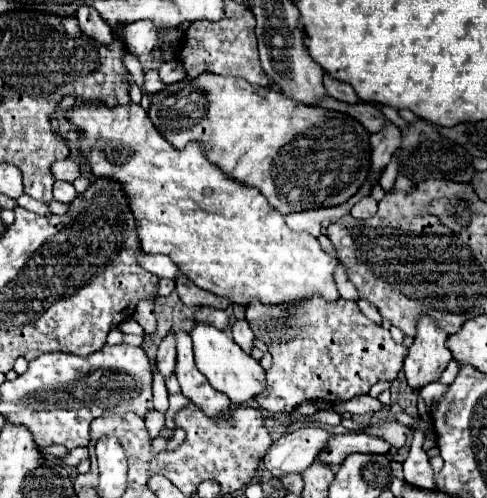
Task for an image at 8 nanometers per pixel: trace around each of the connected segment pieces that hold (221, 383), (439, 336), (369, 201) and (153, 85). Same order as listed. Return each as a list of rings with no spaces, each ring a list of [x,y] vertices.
[[[196,325],[192,331],[192,341],[194,341],[194,357],[198,369],[206,375],[210,385],[230,397],[232,403],[236,405],[246,405],[252,399],[256,399],[266,387],[266,371],[262,365],[248,355],[246,351],[240,349],[240,345],[234,343],[232,337],[228,337],[224,331],[212,327],[212,325]]]
[[[430,317],[420,319],[418,335],[404,359],[404,375],[414,391],[438,381],[448,367],[452,355],[446,347],[446,339],[448,335],[436,329],[436,323]]]
[[[362,197],[354,207],[352,207],[352,217],[354,219],[368,219],[368,217],[372,217],[374,213],[376,213],[376,209],[378,209],[378,205],[376,205],[376,201],[372,199],[372,197]]]
[[[144,69],[144,89],[148,93],[156,93],[164,87],[164,83],[160,81],[158,77],[158,71],[156,69]]]

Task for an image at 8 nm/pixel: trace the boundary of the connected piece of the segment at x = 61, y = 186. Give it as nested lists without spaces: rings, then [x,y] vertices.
[[[56,181],[54,183],[54,199],[60,203],[70,203],[76,197],[76,189],[72,183],[66,181]]]

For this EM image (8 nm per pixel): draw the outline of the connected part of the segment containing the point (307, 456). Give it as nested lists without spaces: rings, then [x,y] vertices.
[[[314,423],[300,427],[272,443],[264,455],[264,465],[274,479],[280,479],[288,473],[300,475],[316,461],[328,439],[330,433]]]

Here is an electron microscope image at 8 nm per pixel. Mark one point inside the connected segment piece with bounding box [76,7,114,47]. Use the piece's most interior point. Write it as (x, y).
(89, 20)

